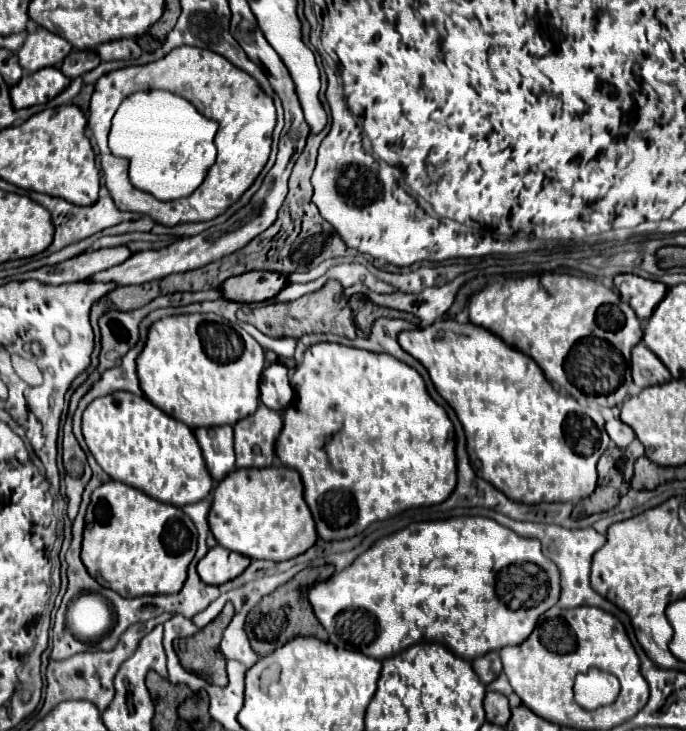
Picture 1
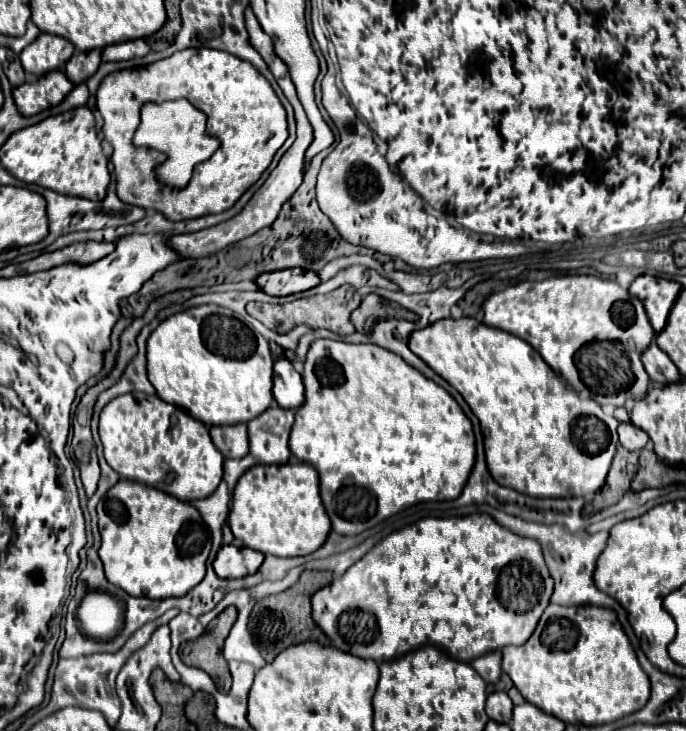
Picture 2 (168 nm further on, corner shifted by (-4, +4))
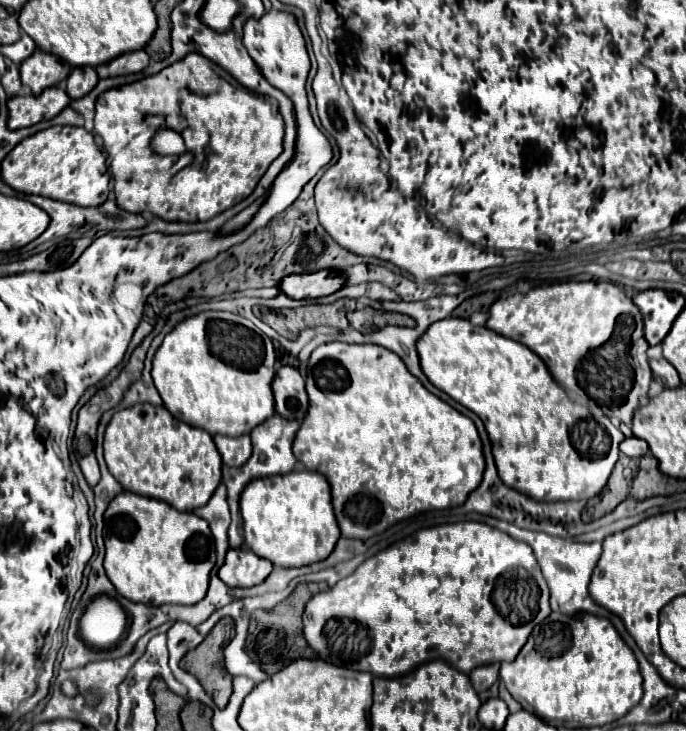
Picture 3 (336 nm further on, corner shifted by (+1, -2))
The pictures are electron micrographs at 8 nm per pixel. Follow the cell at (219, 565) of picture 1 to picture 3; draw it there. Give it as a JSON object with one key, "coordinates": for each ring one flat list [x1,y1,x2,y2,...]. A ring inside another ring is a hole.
{"coordinates":[[229,550,225,564,219,570,219,578,231,588,249,588,261,584,273,570,273,564,255,556,251,550]]}

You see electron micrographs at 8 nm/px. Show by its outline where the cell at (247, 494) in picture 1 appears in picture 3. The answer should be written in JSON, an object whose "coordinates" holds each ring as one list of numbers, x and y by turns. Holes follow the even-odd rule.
{"coordinates":[[309,470,253,480,241,494,241,516,245,544,281,568,301,568,325,560,341,536,331,504,331,484,323,474]]}

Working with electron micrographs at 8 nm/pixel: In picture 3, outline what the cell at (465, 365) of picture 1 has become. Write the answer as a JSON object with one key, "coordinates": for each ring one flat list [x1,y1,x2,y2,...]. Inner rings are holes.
{"coordinates":[[445,318,431,324,417,342,417,348,427,378,485,422,499,476,509,488,533,496,533,500,589,500,603,490,617,462,619,442,625,436,621,430,611,434,595,420,589,408,569,400,565,390,553,380,547,364,535,352,517,340,485,326,473,326,463,318]]}

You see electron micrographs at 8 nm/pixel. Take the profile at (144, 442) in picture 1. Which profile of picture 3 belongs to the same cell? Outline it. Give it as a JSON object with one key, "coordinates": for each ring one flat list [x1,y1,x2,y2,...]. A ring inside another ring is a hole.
{"coordinates":[[135,404,117,412,105,430,103,450,107,468,123,486,123,490,145,494,149,498,161,498,167,504,173,504,173,508,177,510,195,510,199,506,205,506,221,482,221,456,217,456,213,436,201,428,177,420,163,406]]}

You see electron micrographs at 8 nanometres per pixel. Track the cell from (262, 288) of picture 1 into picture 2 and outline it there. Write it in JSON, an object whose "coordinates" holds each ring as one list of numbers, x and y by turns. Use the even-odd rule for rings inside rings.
{"coordinates":[[278,270,274,274,262,274,262,278,254,278,254,282,258,284,258,288,270,296,288,296,288,294,296,294,302,290,308,290,312,286,316,286,320,280,316,276,316,272,310,270]]}

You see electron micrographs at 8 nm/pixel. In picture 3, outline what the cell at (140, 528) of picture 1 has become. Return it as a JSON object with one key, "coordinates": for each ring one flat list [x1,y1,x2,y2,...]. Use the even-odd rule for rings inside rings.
{"coordinates":[[133,492,117,494,107,512,105,512,105,528,111,538,105,538,105,572,111,584,117,588,121,596,133,602,161,606,161,604,183,604,191,606,205,598,209,586,209,572,215,566,215,540,211,536,209,524,195,516,193,512,179,512,163,500,139,496]]}

